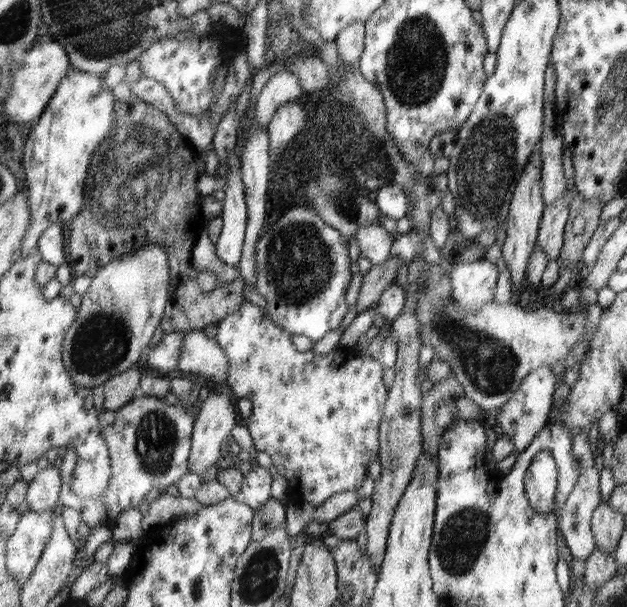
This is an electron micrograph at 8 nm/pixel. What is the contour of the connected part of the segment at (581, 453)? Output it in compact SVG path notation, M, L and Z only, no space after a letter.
M568 429L572 433L573 448L575 459L579 461L579 467L582 468L581 478L577 486L571 492L570 498L566 500L559 510L559 528L562 529L563 536L567 542L567 547L571 550L573 558L578 560L587 560L597 550L597 541L595 540L593 528L594 513L601 505L601 493L599 493L599 473L595 469L595 459L587 443L587 434L591 431L584 429Z

